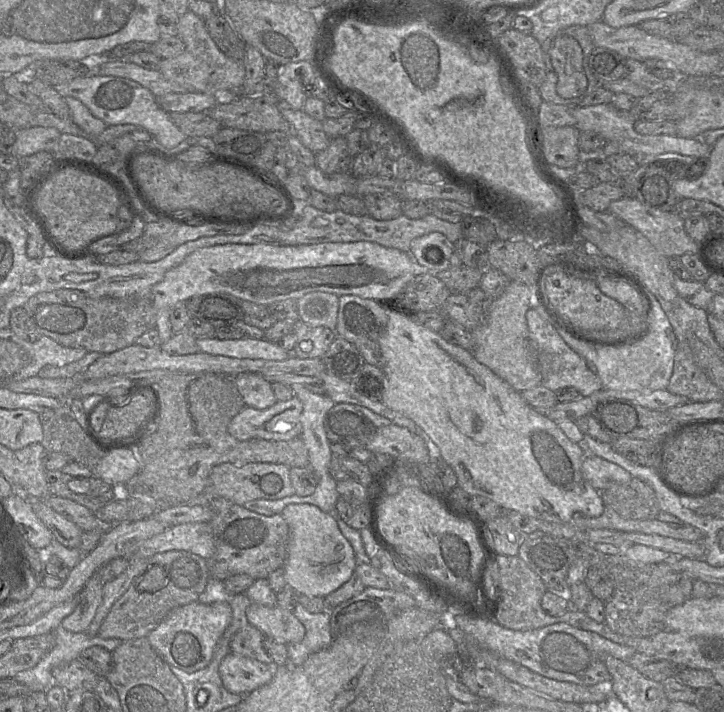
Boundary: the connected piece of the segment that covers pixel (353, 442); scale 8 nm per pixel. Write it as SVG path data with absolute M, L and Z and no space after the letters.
M335 403L325 419L325 432L330 444L340 444L346 450L364 447L384 427L385 418L368 408L356 404Z

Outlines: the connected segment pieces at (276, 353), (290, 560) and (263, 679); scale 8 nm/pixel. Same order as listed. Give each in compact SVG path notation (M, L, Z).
M199 337L196 343L200 352L212 355L277 361L290 357L286 350L265 338L220 340L216 337Z
M289 504L281 515L289 526L284 564L287 586L297 594L326 597L347 582L358 564L354 549L339 529L336 518L309 504Z
M230 652L222 659L219 674L227 691L247 695L271 681L275 666L279 665Z

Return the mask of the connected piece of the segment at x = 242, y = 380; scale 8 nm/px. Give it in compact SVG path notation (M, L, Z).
M243 372L232 377L247 407L263 410L278 401L271 383L263 375Z

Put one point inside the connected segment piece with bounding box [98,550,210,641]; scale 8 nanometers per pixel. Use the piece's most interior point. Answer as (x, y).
(173, 578)

